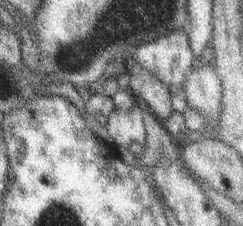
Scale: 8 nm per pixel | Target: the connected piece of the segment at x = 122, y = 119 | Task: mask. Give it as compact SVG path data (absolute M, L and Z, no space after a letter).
M133 105L129 110L120 110L113 107L106 116L105 130L109 136L108 143L118 150L128 148L131 143L145 141L143 118L140 109Z

